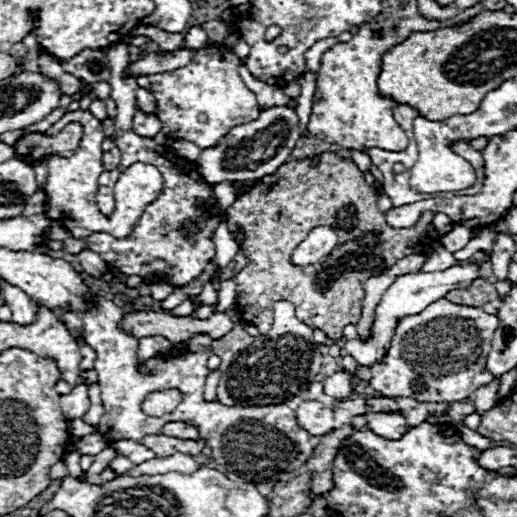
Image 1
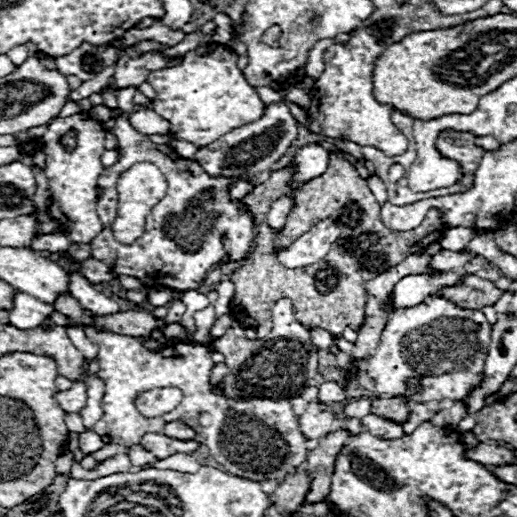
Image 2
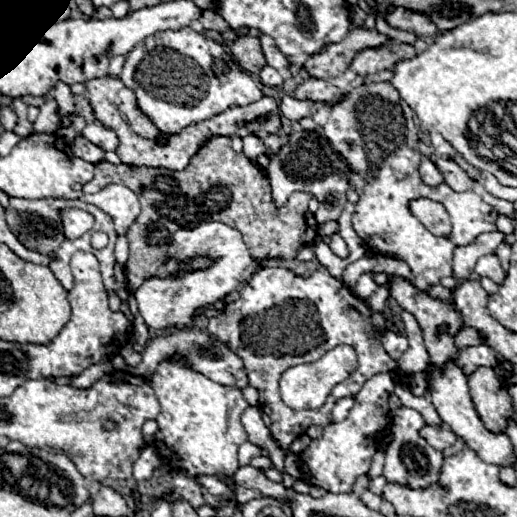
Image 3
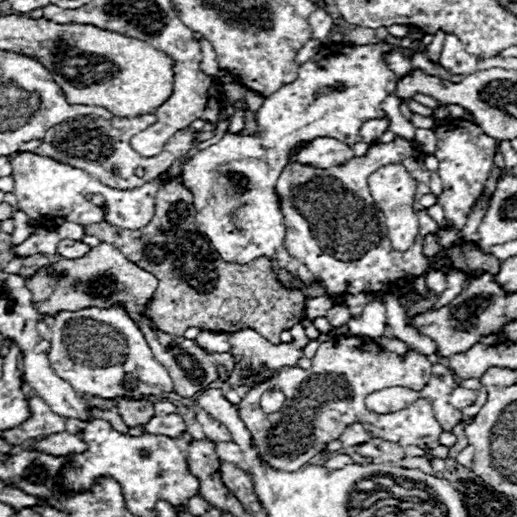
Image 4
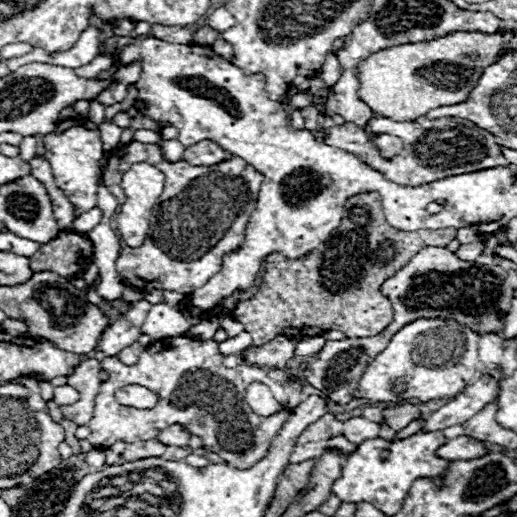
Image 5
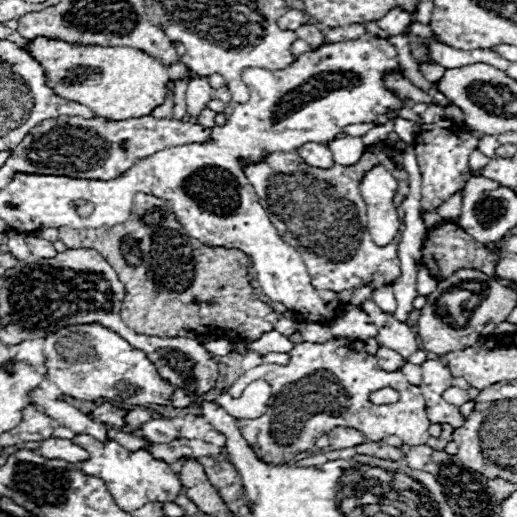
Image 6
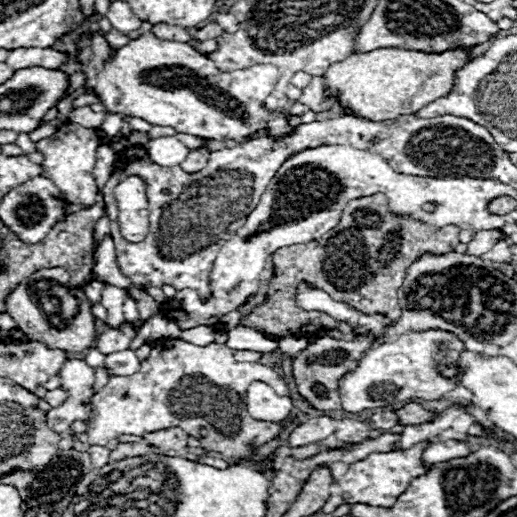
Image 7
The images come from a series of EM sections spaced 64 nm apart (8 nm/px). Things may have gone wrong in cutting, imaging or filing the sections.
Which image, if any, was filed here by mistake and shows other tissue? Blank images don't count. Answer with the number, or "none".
none

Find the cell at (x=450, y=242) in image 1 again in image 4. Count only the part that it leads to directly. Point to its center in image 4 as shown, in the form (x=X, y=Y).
(x=72, y=230)

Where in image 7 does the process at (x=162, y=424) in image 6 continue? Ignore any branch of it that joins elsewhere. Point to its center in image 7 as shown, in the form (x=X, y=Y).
(x=350, y=431)

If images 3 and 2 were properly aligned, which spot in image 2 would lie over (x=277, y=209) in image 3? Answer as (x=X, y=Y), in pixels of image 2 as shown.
(x=275, y=309)

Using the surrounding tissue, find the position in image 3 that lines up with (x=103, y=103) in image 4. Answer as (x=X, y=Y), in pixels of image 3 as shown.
(x=27, y=268)

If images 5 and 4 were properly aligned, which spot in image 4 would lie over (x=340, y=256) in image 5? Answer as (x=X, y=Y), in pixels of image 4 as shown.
(x=194, y=254)

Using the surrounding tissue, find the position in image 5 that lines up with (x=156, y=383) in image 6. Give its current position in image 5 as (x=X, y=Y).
(x=360, y=383)

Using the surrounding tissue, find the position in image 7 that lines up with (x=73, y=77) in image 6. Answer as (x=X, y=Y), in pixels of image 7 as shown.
(x=443, y=77)

